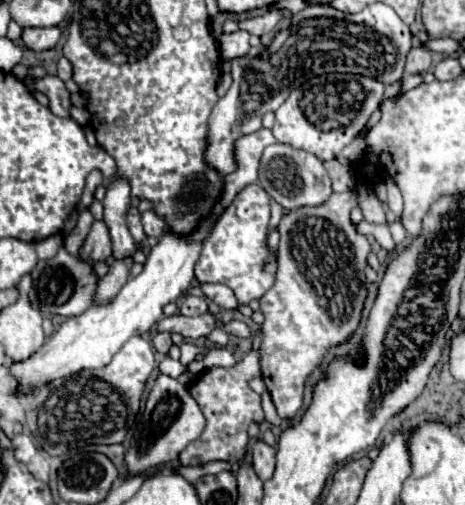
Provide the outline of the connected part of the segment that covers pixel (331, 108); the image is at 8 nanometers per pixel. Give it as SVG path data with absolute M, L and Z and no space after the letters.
M330 73L312 77L290 93L284 105L276 111L274 137L278 143L290 145L294 149L304 149L314 153L322 161L336 159L340 151L364 131L368 117L378 109L384 99L384 83L374 77Z

